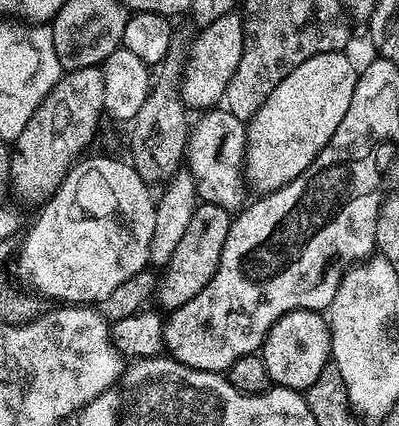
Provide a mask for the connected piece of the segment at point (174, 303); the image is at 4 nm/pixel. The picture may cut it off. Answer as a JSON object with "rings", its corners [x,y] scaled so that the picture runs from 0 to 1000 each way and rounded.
{"rings":[[[511,477],[496,479],[494,493],[479,509],[479,523],[459,549],[459,561],[449,563],[439,594],[429,599],[421,622],[411,624],[398,650],[388,697],[391,704],[404,704],[416,723],[411,728],[431,730],[459,721],[469,702],[489,702],[489,692],[499,692],[499,683],[509,683],[509,674],[529,664],[549,627],[551,601],[559,599],[559,575],[569,570],[576,516],[576,493]]]}

